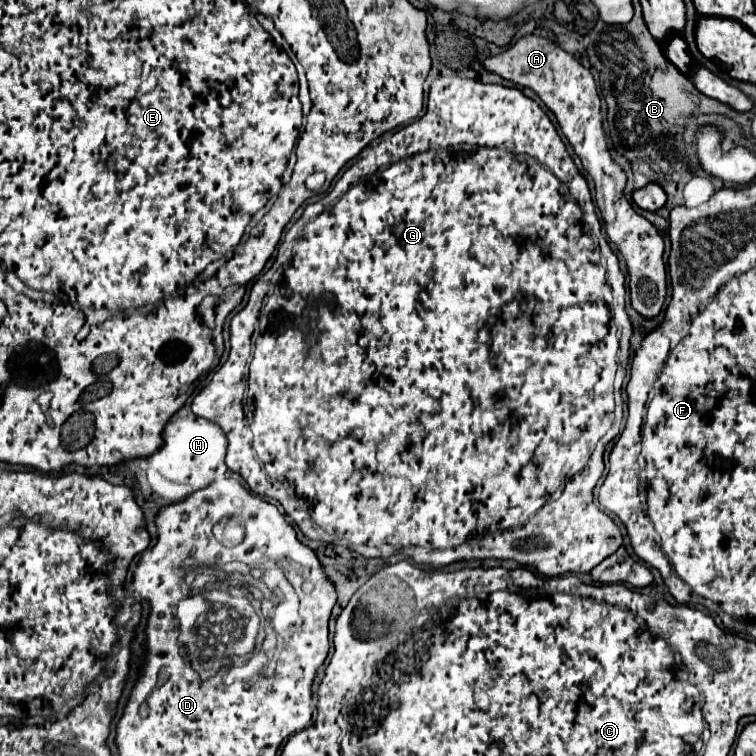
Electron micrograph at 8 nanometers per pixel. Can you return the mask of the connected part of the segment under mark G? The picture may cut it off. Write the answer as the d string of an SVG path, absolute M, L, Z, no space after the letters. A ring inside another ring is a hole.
M448 76L448 78L438 78L432 82L430 86L430 94L428 94L428 104L426 104L426 112L420 120L416 120L412 126L404 128L404 130L414 130L418 134L420 140L420 152L428 150L428 154L412 154L412 158L400 158L400 162L388 162L388 166L356 166L356 162L342 174L342 178L336 182L336 186L318 202L308 204L304 214L300 216L300 220L286 232L284 242L278 248L278 256L272 264L272 268L256 282L251 288L249 300L244 310L236 314L230 324L230 353L228 362L220 368L220 372L216 372L210 380L208 386L202 388L202 392L194 398L192 402L192 412L200 418L206 418L210 422L216 422L228 436L228 454L226 454L226 466L228 470L240 474L248 488L254 494L260 496L268 496L268 498L276 498L286 514L298 524L298 528L302 530L302 534L310 540L324 540L330 544L340 544L340 546L366 546L366 548L378 548L378 550L366 550L358 548L362 554L366 554L364 558L390 558L390 556L380 556L380 554L404 554L408 556L408 552L414 550L414 554L419 556L408 556L418 564L432 564L432 566L446 566L454 560L484 560L484 558L500 558L500 560L516 560L522 566L534 566L540 574L544 576L564 576L564 574L580 574L580 572L590 572L594 566L598 566L604 558L612 556L616 552L616 548L622 546L622 532L616 526L616 522L600 512L594 502L594 488L600 480L604 470L603 455L606 444L611 442L618 434L620 434L623 425L623 399L622 390L623 382L626 376L626 366L628 366L629 354L626 360L620 362L616 372L616 352L620 350L620 338L630 338L633 334L633 326L630 324L630 318L624 310L624 272L620 270L620 260L618 256L612 252L608 240L606 244L598 244L592 238L592 222L596 220L596 228L602 230L598 214L594 210L594 204L590 202L590 188L586 178L578 172L574 160L570 158L564 142L560 140L554 124L550 122L550 118L544 114L544 110L530 98L526 98L520 90L516 88L508 88L508 86L500 86L500 84L484 84L478 80L470 80L470 78L460 78L460 76ZM456 118L460 118L460 134L464 134L464 138L468 138L468 146L456 146ZM328 324L328 352L324 354L324 338L320 338L320 334L324 334Z

